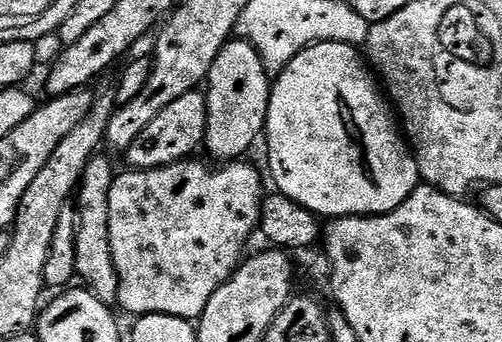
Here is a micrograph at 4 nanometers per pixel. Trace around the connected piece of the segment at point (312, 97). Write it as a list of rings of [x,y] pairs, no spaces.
[[[315,43],[313,47],[306,47],[293,59],[281,73],[273,80],[270,88],[270,104],[264,132],[264,144],[270,154],[270,175],[281,194],[292,201],[304,205],[312,214],[319,217],[345,217],[347,215],[387,215],[395,211],[420,185],[418,174],[418,160],[410,150],[409,142],[376,78],[375,72],[368,66],[363,52],[352,43]]]

